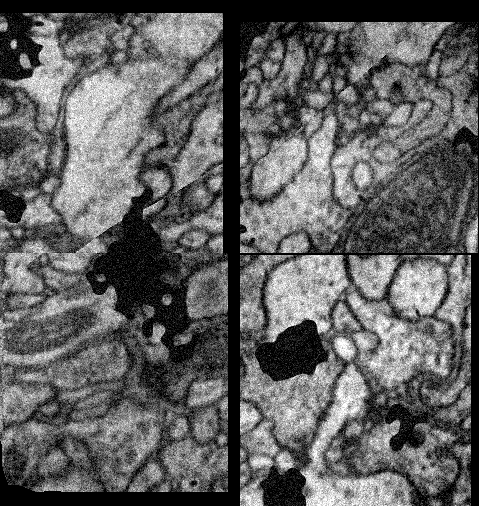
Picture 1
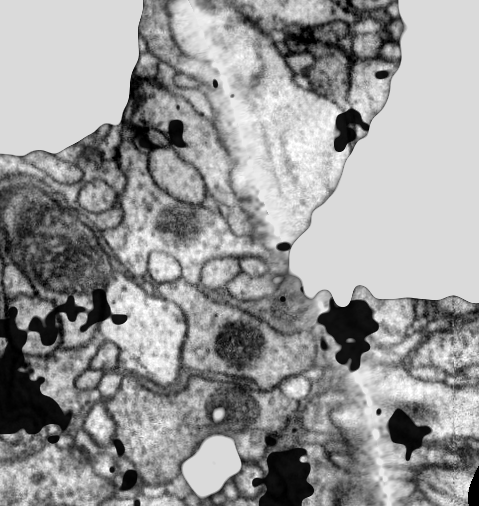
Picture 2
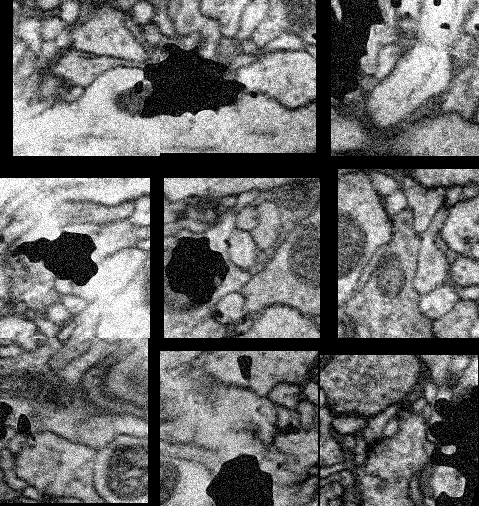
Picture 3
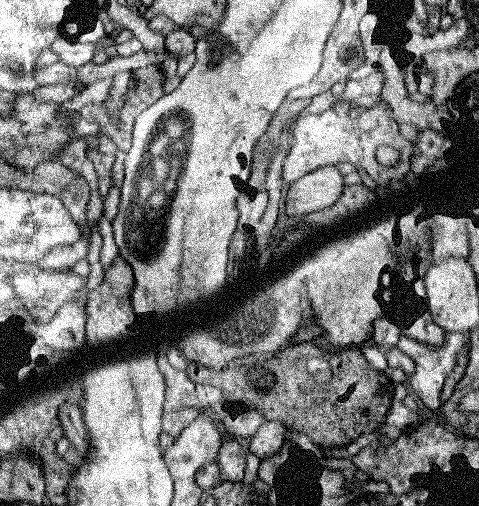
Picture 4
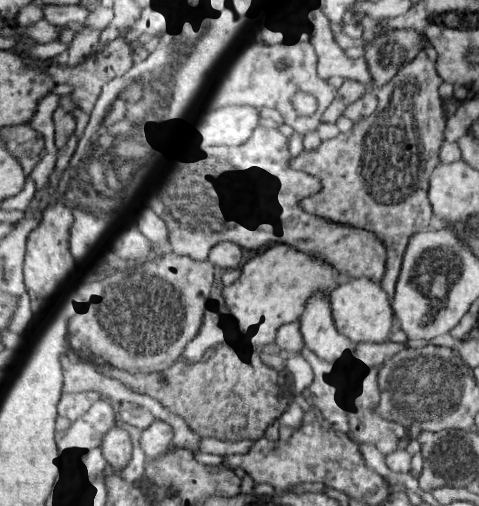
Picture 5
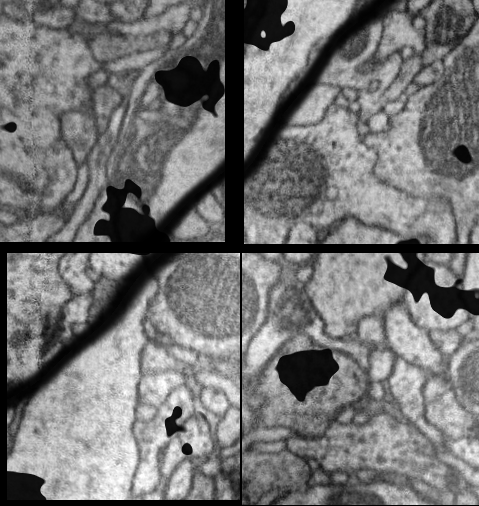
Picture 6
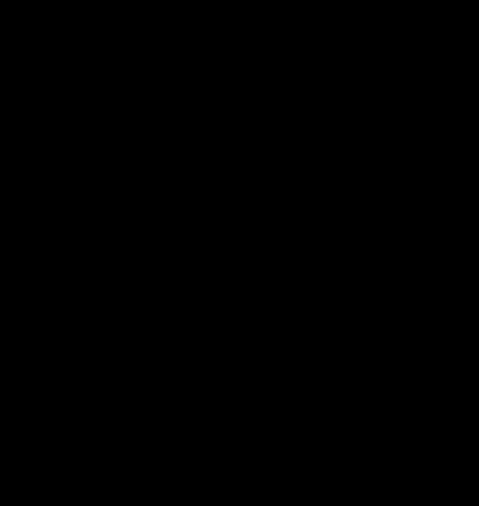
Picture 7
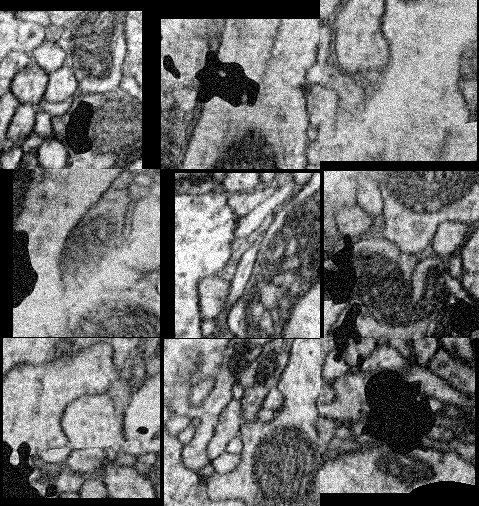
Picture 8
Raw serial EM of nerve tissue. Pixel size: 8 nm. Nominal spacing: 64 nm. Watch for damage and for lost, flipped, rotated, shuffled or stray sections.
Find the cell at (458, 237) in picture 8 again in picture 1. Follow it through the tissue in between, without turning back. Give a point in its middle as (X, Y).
(297, 246)

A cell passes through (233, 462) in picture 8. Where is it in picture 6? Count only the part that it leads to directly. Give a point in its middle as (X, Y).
(379, 122)

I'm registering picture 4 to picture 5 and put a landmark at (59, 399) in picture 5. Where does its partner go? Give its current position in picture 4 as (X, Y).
(167, 414)

